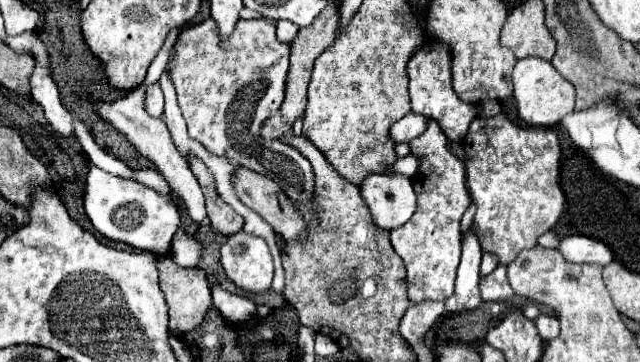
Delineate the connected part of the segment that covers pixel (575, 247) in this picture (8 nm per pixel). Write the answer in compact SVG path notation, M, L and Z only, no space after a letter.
M569 235L561 239L557 249L571 263L593 263L605 267L613 261L613 253L603 241L585 235Z

